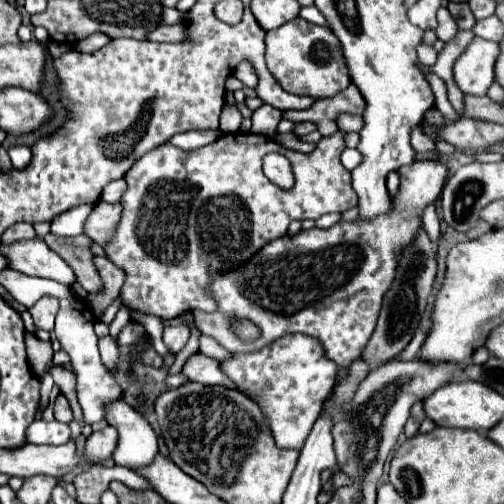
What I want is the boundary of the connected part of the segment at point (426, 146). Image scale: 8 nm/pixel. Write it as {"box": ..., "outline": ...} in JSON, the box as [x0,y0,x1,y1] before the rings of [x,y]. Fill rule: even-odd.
{"box":[410,125,436,155],"outline":[[[416,125],[416,127],[412,129],[410,141],[412,141],[414,151],[420,153],[420,155],[424,155],[424,153],[434,153],[434,149],[436,149],[434,141],[432,141],[428,135],[424,135],[424,131],[420,129],[420,125]]]}

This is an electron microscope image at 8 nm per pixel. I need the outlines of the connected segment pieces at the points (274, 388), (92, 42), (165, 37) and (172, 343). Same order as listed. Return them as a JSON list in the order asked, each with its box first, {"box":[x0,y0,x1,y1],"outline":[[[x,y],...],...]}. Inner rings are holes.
[{"box":[220,333,338,449],"outline":[[[302,333],[284,335],[260,351],[234,353],[220,361],[220,367],[238,391],[258,403],[264,417],[270,421],[278,447],[282,449],[302,449],[314,419],[318,419],[324,401],[332,393],[338,373],[338,365],[326,359],[322,343]]]},{"box":[75,33,111,53],"outline":[[[94,33],[86,39],[80,40],[75,44],[75,49],[84,53],[93,53],[107,45],[111,39],[103,33]]]},{"box":[147,23,186,43],"outline":[[[181,23],[175,25],[159,25],[156,31],[147,35],[147,39],[155,42],[178,43],[186,37],[186,29]]]},{"box":[164,325,188,355],"outline":[[[186,325],[164,329],[164,343],[172,355],[176,355],[186,345],[186,341],[188,341],[188,327]]]}]

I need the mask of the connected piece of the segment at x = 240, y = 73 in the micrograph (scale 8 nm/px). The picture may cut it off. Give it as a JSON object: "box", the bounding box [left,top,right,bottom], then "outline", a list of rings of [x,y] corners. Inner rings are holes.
{"box":[234,61,258,87],"outline":[[[242,61],[242,63],[236,67],[234,75],[236,75],[244,85],[248,85],[248,87],[256,87],[256,85],[258,85],[258,75],[256,75],[254,67],[252,67],[248,61]]]}

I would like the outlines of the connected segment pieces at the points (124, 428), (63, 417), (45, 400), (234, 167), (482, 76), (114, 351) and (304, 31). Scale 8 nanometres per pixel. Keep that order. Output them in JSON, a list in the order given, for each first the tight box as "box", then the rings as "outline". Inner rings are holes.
[{"box":[106,397,158,469],"outline":[[[122,397],[106,405],[106,423],[120,435],[118,449],[114,453],[114,461],[118,465],[134,469],[152,463],[158,453],[158,437],[150,423]]]},{"box":[54,395,74,423],"outline":[[[58,395],[58,399],[56,399],[56,403],[54,403],[54,417],[56,417],[56,421],[60,421],[60,423],[70,423],[74,417],[72,417],[72,409],[70,409],[70,403],[68,403],[68,399],[64,397],[64,395]]]},{"box":[38,362,55,412],"outline":[[[51,362],[49,368],[46,371],[46,375],[42,375],[40,377],[41,402],[38,407],[38,412],[45,408],[50,402],[50,389],[52,389],[52,385],[54,385],[54,381],[52,381],[52,369],[54,365],[55,364]]]},{"box":[104,131,358,317],"outline":[[[336,131],[330,137],[322,137],[324,145],[316,147],[310,155],[296,153],[270,137],[254,133],[226,133],[208,147],[192,151],[164,143],[142,155],[124,175],[128,189],[120,199],[122,215],[112,239],[104,245],[104,255],[126,273],[126,281],[120,289],[122,305],[160,317],[178,317],[196,309],[216,311],[218,305],[208,295],[210,275],[214,271],[232,271],[244,265],[264,245],[284,237],[294,219],[318,219],[326,213],[344,213],[356,207],[358,197],[352,189],[350,171],[340,163],[340,153],[346,149],[344,135],[344,131]],[[270,151],[286,155],[292,163],[296,177],[292,191],[282,191],[262,173],[262,157]]]},{"box":[454,37,498,95],"outline":[[[474,37],[464,55],[454,63],[454,81],[464,95],[486,95],[494,81],[494,59],[498,55],[498,45]]]},{"box":[100,335,120,371],"outline":[[[110,335],[100,339],[100,355],[102,355],[104,365],[106,365],[110,371],[118,371],[118,363],[120,363],[120,351],[118,351],[118,345],[114,343],[114,339],[112,339]]]},{"box":[266,17,350,99],"outline":[[[302,17],[266,33],[266,65],[276,75],[278,83],[294,95],[308,95],[316,99],[334,97],[350,85],[338,37],[328,27],[308,23]]]}]

